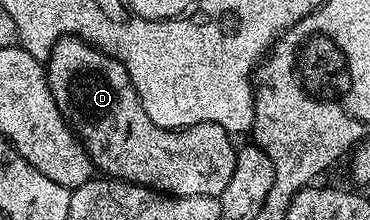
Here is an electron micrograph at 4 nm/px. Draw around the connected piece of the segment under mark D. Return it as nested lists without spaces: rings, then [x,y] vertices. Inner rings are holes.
[[[75,35],[65,38],[53,47],[47,60],[49,88],[55,97],[61,114],[69,120],[77,132],[94,168],[102,176],[111,179],[123,179],[126,183],[138,183],[140,187],[151,187],[166,195],[212,195],[219,197],[231,181],[235,167],[237,147],[232,143],[230,132],[214,123],[200,123],[180,131],[169,131],[165,127],[156,127],[147,117],[141,104],[139,93],[127,73],[127,69],[118,59],[111,58],[107,52],[86,43]]]

